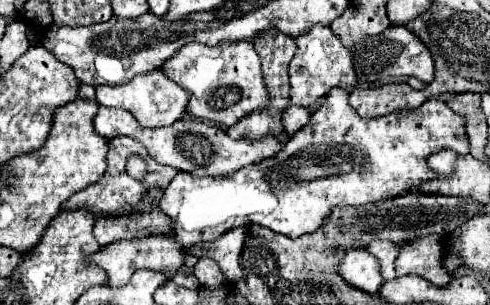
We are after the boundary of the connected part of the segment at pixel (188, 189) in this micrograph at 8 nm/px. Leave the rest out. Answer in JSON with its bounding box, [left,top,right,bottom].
[93,87,469,287]

